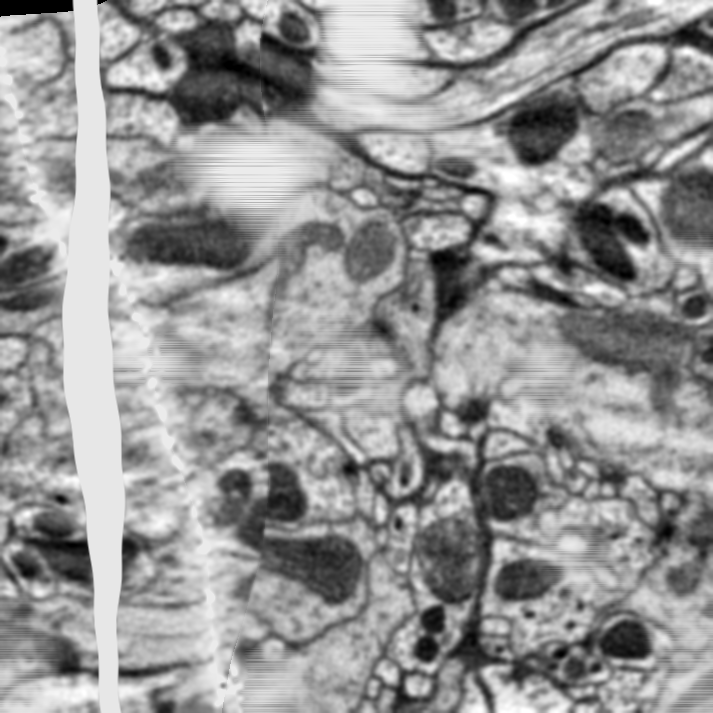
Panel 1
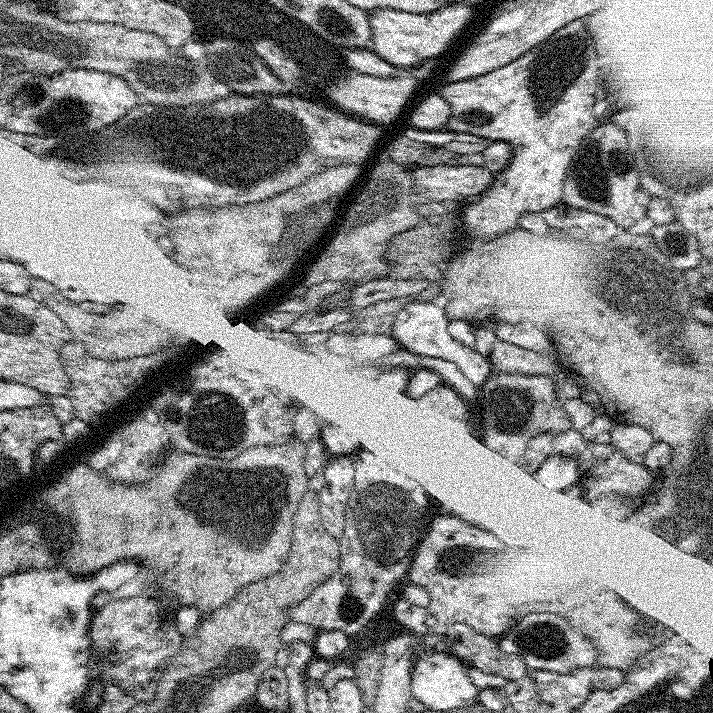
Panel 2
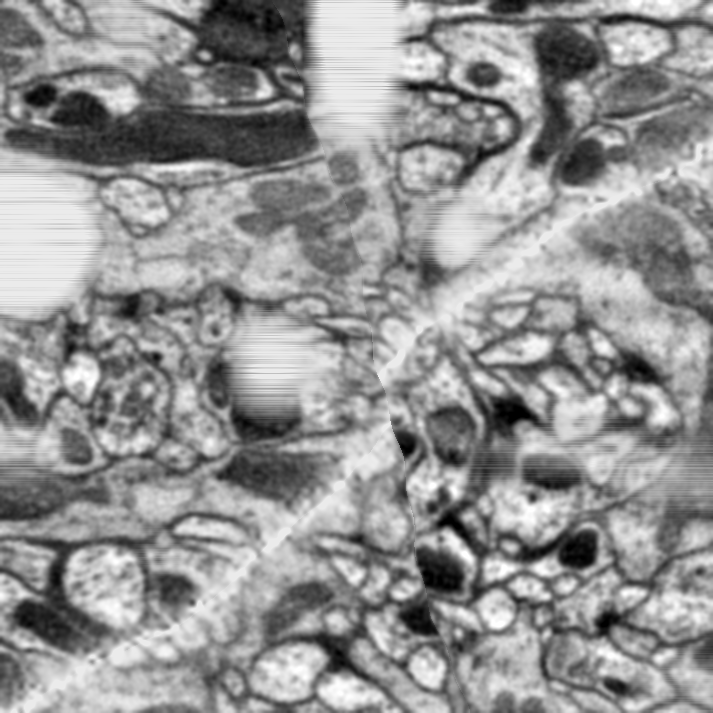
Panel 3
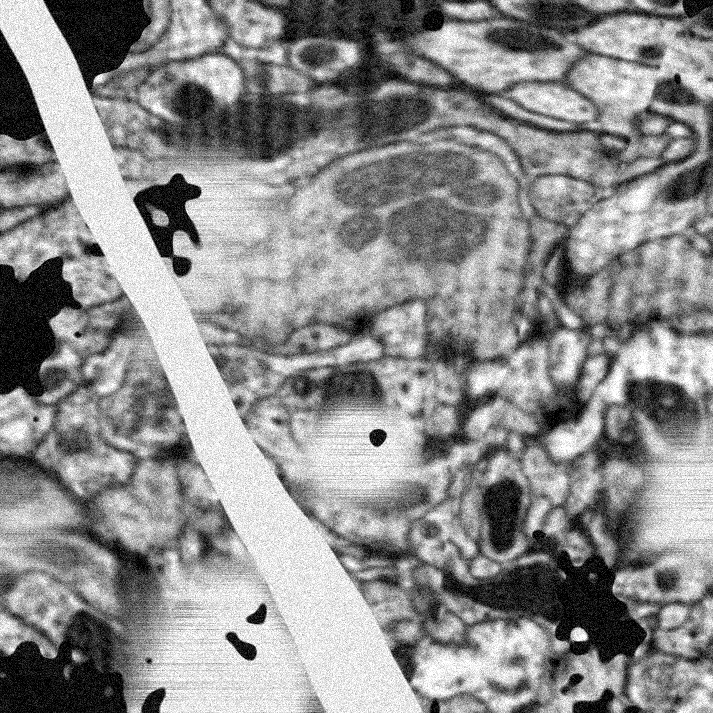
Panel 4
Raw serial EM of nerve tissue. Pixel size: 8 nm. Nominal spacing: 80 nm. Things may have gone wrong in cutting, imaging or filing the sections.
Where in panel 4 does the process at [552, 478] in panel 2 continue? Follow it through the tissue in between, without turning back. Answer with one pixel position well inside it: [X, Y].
[665, 378]

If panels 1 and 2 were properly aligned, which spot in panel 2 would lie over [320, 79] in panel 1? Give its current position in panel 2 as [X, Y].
[372, 78]

